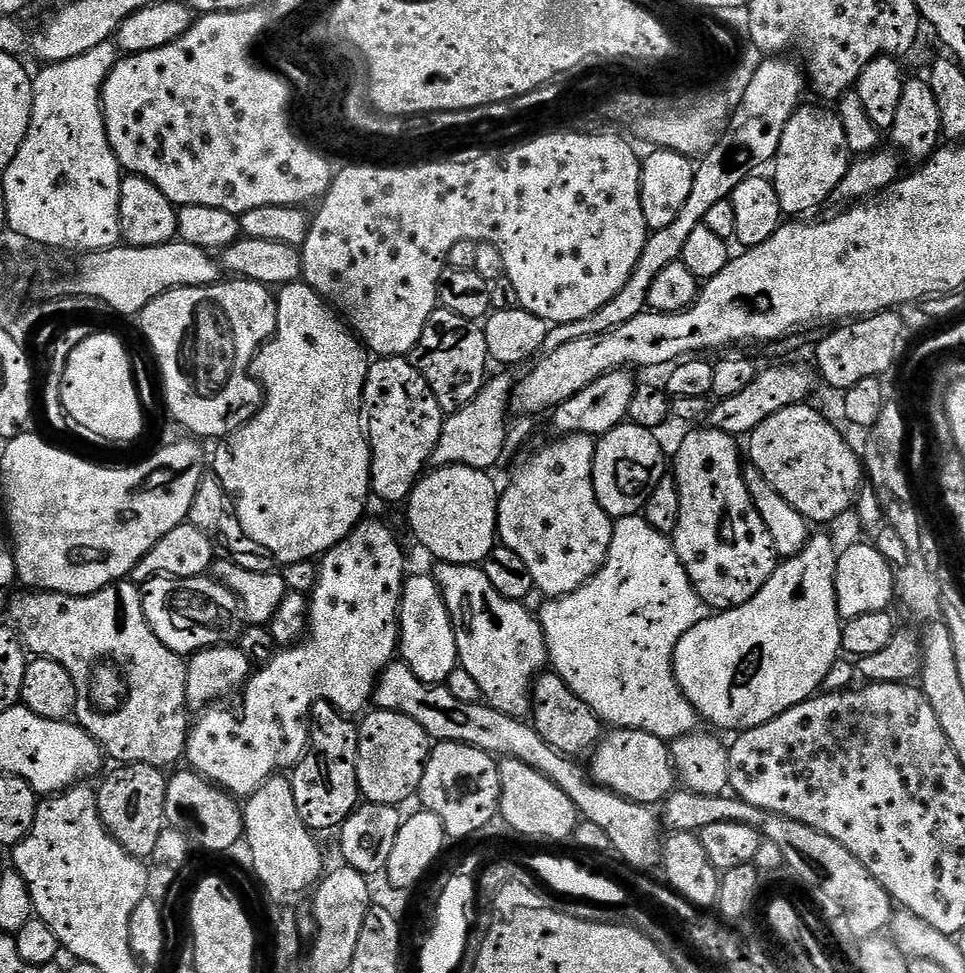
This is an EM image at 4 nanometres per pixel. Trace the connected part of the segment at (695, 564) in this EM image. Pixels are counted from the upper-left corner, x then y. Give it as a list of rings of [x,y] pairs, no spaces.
[[[696,426],[688,430],[684,441],[676,448],[674,479],[678,486],[680,513],[678,526],[670,534],[670,539],[682,566],[686,566],[686,574],[694,590],[712,610],[737,608],[750,602],[750,598],[754,598],[754,594],[758,594],[758,590],[766,586],[778,563],[770,530],[766,530],[766,522],[762,522],[748,493],[744,468],[740,464],[742,448],[736,444],[739,444],[737,437],[722,430]]]

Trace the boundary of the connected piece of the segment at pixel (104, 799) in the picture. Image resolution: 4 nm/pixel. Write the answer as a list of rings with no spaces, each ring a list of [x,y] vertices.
[[[121,764],[101,782],[96,792],[98,814],[106,830],[131,856],[151,857],[158,836],[166,827],[166,786],[168,776],[165,769],[149,764]]]

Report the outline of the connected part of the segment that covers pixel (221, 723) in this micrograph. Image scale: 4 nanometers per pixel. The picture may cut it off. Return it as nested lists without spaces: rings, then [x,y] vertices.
[[[365,518],[357,524],[356,529],[351,532],[342,542],[338,542],[338,546],[334,546],[329,552],[324,553],[318,564],[320,577],[314,586],[314,590],[310,593],[310,603],[308,606],[308,630],[306,638],[300,643],[285,647],[265,668],[257,667],[252,675],[248,677],[248,683],[242,689],[242,697],[244,701],[240,704],[240,713],[235,716],[232,712],[227,712],[224,706],[213,706],[197,715],[194,723],[191,725],[188,734],[188,751],[186,760],[191,771],[198,772],[205,776],[206,779],[212,781],[220,788],[223,788],[229,796],[233,798],[247,798],[254,794],[254,790],[258,790],[258,786],[262,786],[272,776],[283,773],[285,770],[291,770],[296,767],[297,762],[304,757],[308,750],[308,729],[312,707],[319,700],[325,700],[333,704],[340,712],[345,714],[353,714],[352,712],[363,713],[369,707],[370,701],[373,699],[376,691],[376,681],[385,668],[392,663],[398,652],[400,642],[400,599],[402,598],[402,590],[406,579],[406,571],[404,572],[404,552],[400,549],[400,544],[396,541],[396,536],[383,524],[380,520],[371,520]]]

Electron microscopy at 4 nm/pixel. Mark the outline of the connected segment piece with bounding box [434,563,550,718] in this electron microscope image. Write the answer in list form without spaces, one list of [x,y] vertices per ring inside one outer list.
[[[441,564],[435,565],[434,575],[438,586],[442,590],[442,598],[448,607],[448,613],[452,619],[454,626],[454,634],[456,635],[456,645],[458,646],[458,664],[459,667],[466,670],[466,674],[470,674],[470,678],[474,678],[474,682],[478,682],[478,690],[481,697],[494,710],[498,710],[507,716],[514,716],[517,718],[524,718],[532,711],[532,686],[537,676],[549,667],[550,661],[548,659],[548,643],[544,637],[544,631],[540,625],[539,619],[533,613],[527,612],[524,609],[523,603],[519,600],[511,600],[510,598],[502,598],[502,594],[498,594],[498,590],[494,590],[494,586],[490,586],[490,578],[486,578],[483,567],[475,564]]]

